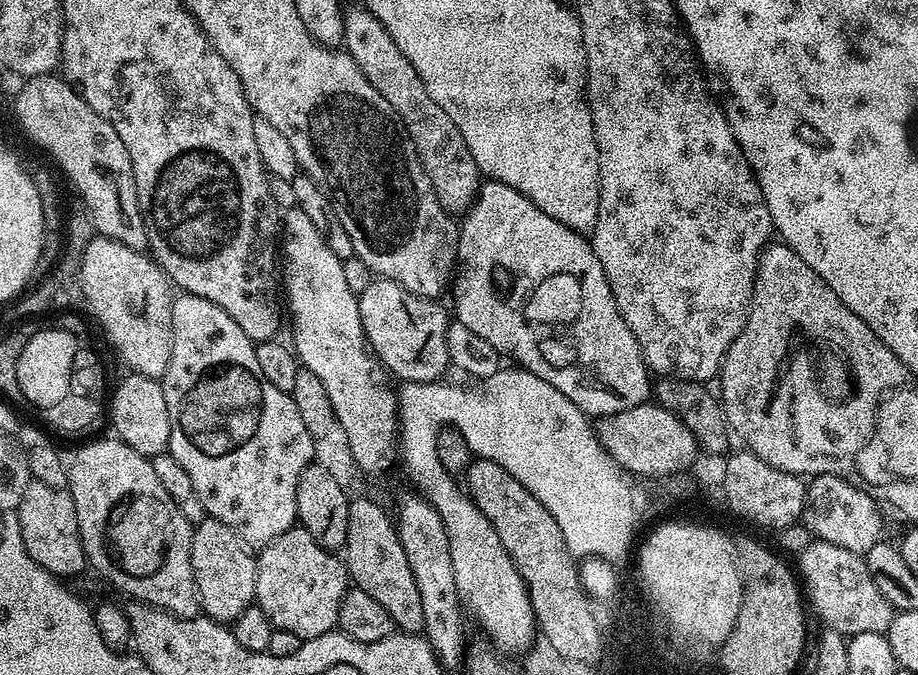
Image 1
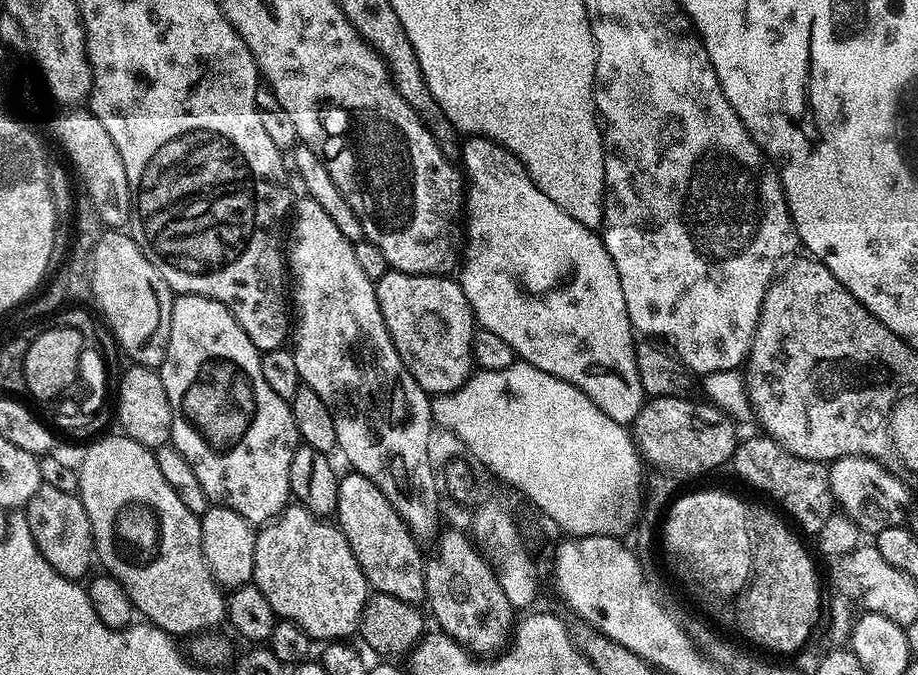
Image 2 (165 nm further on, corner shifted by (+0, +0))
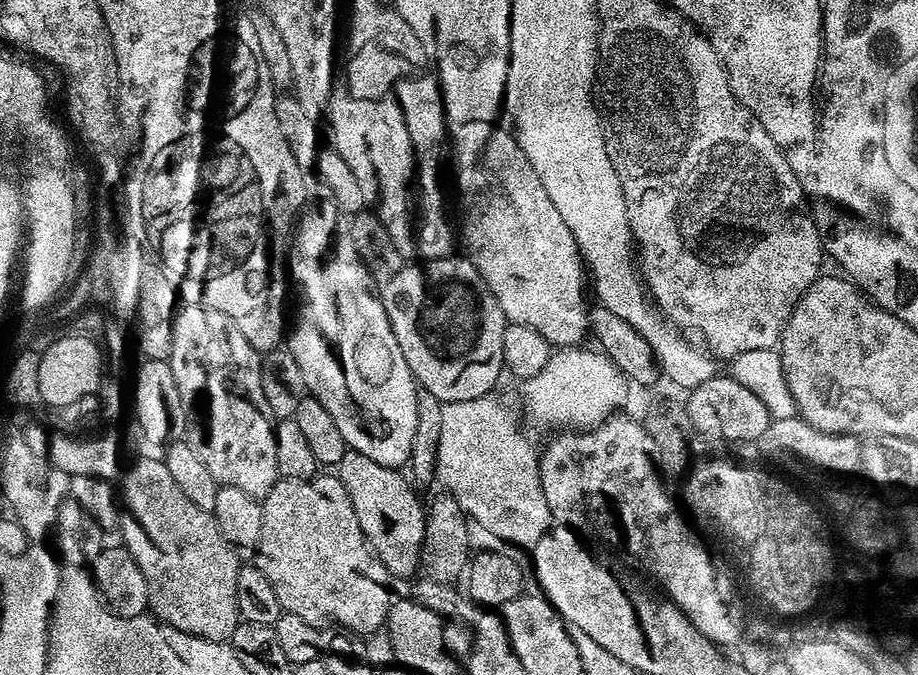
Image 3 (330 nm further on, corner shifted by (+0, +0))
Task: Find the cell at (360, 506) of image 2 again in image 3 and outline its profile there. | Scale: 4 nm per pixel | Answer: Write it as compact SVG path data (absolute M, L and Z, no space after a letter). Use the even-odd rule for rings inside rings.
M351 450L342 458L338 475L346 494L350 494L350 502L354 506L354 514L358 514L364 539L382 562L389 577L412 576L418 572L424 546L426 508L420 505L415 492L417 489L410 483L409 477L403 471L378 466L374 458L366 458L366 454Z

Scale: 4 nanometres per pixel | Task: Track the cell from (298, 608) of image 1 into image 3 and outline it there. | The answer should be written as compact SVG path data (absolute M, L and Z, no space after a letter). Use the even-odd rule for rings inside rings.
M317 474L310 480L277 479L276 485L262 497L262 534L258 538L258 546L254 553L254 563L258 570L262 570L262 574L266 574L267 580L270 581L270 587L274 589L274 594L278 597L281 609L290 614L295 614L297 618L303 618L304 621L310 622L310 626L321 630L333 626L346 628L349 632L354 632L356 635L365 638L371 637L371 632L376 632L379 628L381 631L385 627L388 618L388 608L394 599L394 593L388 589L390 577L387 570L382 566L382 562L369 548L367 540L364 539L358 522L358 514L354 514L354 506L350 502L350 494L346 494L339 475L323 476L323 474Z

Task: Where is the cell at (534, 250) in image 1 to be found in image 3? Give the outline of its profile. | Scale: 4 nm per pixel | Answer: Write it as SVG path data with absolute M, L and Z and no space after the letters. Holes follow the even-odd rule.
M466 122L459 125L455 131L456 176L460 179L460 192L464 195L465 202L472 204L468 208L468 213L464 216L464 228L462 224L462 244L468 247L468 252L466 251L467 259L471 260L473 266L480 271L480 279L486 282L486 286L494 294L494 298L498 298L498 306L504 312L505 321L533 328L538 334L542 334L542 338L546 338L548 344L555 346L557 349L575 348L583 345L585 343L584 335L588 336L590 332L590 304L584 301L584 276L586 280L584 257L580 254L580 247L574 238L574 234L570 234L570 226L566 226L562 214L558 214L554 202L550 202L550 194L546 194L538 174L534 174L534 166L530 166L530 158L526 158L522 146L518 146L515 136L511 136L505 128L500 128L497 124Z

